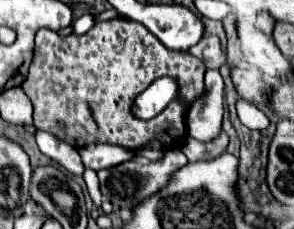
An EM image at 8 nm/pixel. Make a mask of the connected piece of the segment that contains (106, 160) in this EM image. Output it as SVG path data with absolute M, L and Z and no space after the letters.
M101 143L87 145L87 147L79 149L79 153L83 157L83 165L93 171L115 167L115 165L135 157L135 153L131 149L123 149L117 145L101 145Z

